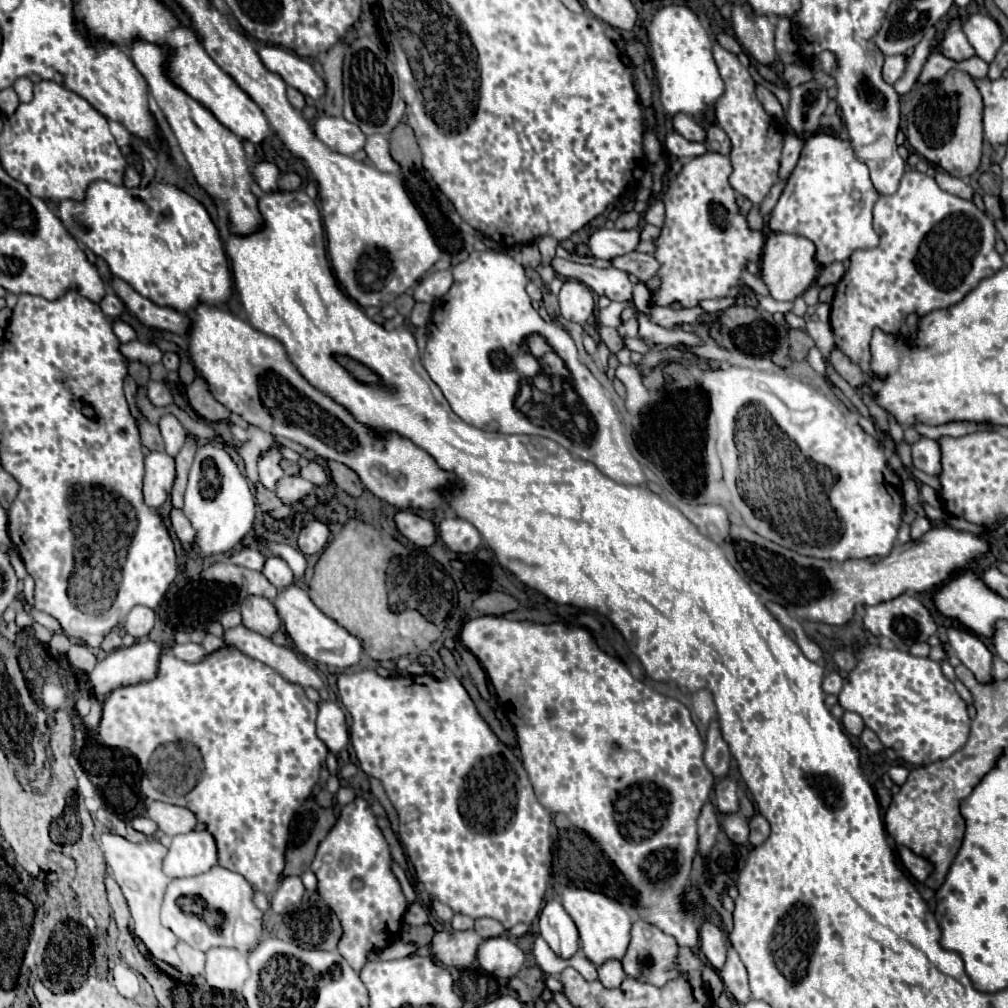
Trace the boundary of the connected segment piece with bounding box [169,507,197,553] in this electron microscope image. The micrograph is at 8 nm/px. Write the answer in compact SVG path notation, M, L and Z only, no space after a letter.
M173 507L171 513L169 513L169 519L171 519L171 525L173 525L173 529L175 529L177 539L181 541L181 547L185 549L185 553L191 553L191 551L193 551L193 545L195 545L195 535L197 535L197 531L193 529L193 525L191 525L191 521L187 519L185 511Z

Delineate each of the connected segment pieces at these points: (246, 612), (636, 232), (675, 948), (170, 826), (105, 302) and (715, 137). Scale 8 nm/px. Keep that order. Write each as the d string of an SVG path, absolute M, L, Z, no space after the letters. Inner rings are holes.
M257 595L247 597L241 603L241 615L243 615L243 625L263 637L271 637L281 627L279 615L275 613L275 605L265 597Z
M639 227L625 229L625 231L599 229L589 239L591 255L597 259L615 259L619 255L631 253L639 245L639 235L641 235Z
M639 919L633 923L633 929L631 929L631 943L629 943L627 955L623 957L623 971L625 971L625 975L633 977L639 983L663 987L665 983L679 977L677 953L679 953L679 943L675 941L675 937L671 937L671 935L663 933L659 927Z
M147 799L145 809L147 809L147 817L151 817L157 823L157 827L169 837L179 835L179 833L189 833L197 825L195 815L185 807L167 805L161 801Z
M107 293L101 301L99 301L99 307L101 307L101 311L105 313L105 315L109 315L109 317L119 317L123 311L125 311L125 305L121 303L121 299L115 295L115 293Z
M709 125L707 127L707 139L705 139L705 147L707 151L715 151L715 153L723 153L727 155L731 151L731 143L727 141L727 135L723 133L723 129L719 129L717 125Z

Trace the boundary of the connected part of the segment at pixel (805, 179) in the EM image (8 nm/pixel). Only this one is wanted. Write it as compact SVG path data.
M817 131L805 139L801 157L771 211L769 229L813 241L817 247L815 265L827 267L833 261L845 261L855 249L873 249L879 245L879 235L871 225L871 209L877 199L879 193L871 183L869 169L855 157L851 141Z

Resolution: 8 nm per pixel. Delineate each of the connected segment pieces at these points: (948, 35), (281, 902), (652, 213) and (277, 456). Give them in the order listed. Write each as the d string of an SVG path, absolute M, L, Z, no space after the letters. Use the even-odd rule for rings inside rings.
M957 21L949 23L949 27L943 35L943 41L941 41L941 53L953 61L965 61L975 55L973 45L967 41L967 37L961 31L961 25Z
M283 877L279 889L271 899L271 909L275 913L285 913L301 903L303 893L305 893L305 887L299 877Z
M657 199L657 201L653 201L651 205L653 205L653 207L649 207L649 209L647 209L647 213L645 213L645 221L647 221L647 223L651 223L651 225L661 227L661 225L663 225L663 221L665 221L665 209L663 209L663 205L661 205L661 201L659 201L659 199Z
M269 451L267 457L259 459L259 481L267 487L267 489L275 489L275 483L279 481L279 477L283 477L283 469L279 467L281 461L281 453L277 451Z

